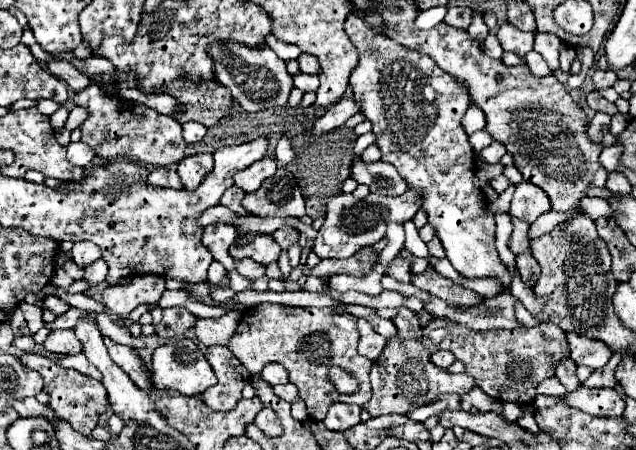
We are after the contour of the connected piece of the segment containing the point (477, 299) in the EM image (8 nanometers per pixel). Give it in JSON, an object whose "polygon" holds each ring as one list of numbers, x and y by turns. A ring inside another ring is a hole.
{"polygon":[[416,274,416,276,412,276,412,284,424,292,430,292,430,294,442,298,448,304,454,304,454,306,470,308,470,306,478,306,482,302,480,294,466,290,464,286,444,278,440,274]]}

